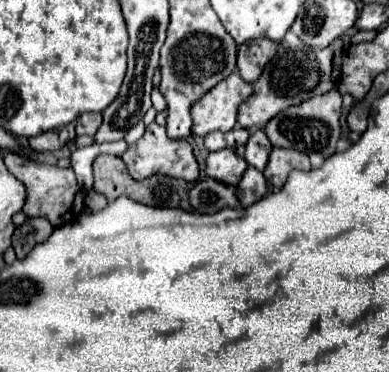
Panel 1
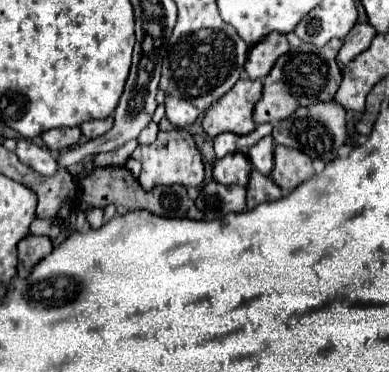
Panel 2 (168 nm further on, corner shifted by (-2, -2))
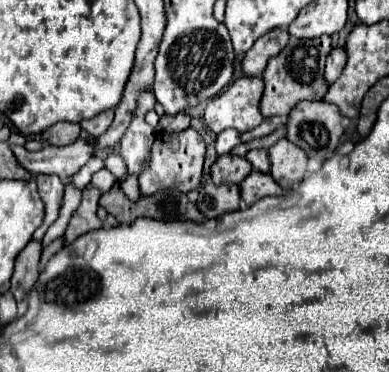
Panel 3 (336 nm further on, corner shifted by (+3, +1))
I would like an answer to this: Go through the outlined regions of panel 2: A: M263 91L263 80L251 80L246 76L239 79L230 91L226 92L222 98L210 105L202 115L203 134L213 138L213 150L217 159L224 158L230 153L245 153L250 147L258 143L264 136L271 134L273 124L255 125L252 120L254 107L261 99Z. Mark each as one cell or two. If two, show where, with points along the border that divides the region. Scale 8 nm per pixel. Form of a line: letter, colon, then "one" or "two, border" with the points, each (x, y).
A: two, border (257, 126), (245, 134), (227, 131), (212, 137)

